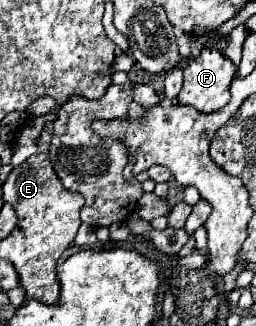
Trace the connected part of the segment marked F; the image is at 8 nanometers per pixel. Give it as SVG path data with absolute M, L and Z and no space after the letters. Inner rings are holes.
M204 48L186 68L184 68L184 86L178 94L178 102L186 106L194 106L198 112L216 112L230 100L230 82L234 78L234 64L218 50Z

